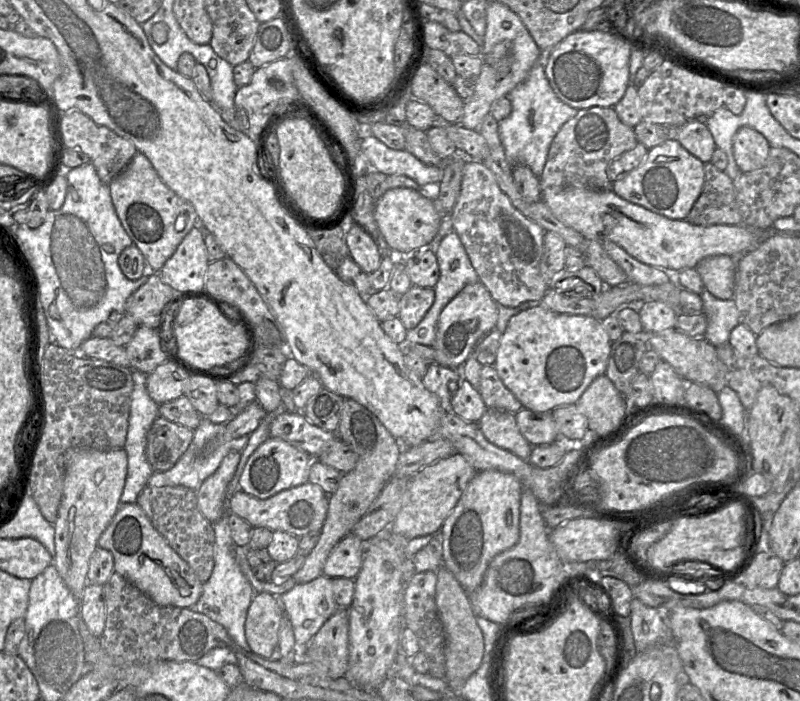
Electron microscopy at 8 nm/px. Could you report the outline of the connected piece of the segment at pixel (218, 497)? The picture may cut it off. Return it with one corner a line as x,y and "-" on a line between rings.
231,451
219,468
208,477
197,491
197,504
201,514
212,524
226,513
226,489
240,462
240,452

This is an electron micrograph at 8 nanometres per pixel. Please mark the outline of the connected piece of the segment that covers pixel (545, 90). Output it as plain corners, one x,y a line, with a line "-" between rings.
544,59
536,63
527,78
513,88
507,95
511,101
510,115
499,122
499,134
505,155
511,167
524,165
540,177
549,147
565,122
573,118
578,109
564,103
554,92
546,77

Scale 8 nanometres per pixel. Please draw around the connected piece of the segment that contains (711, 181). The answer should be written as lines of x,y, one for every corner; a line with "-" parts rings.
711,163
704,164
704,186
686,220
697,226
742,225
733,181

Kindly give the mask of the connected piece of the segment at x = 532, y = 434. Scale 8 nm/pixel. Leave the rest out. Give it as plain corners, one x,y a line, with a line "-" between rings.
522,408
515,413
519,431
532,445
552,444
559,437
551,412
538,413

